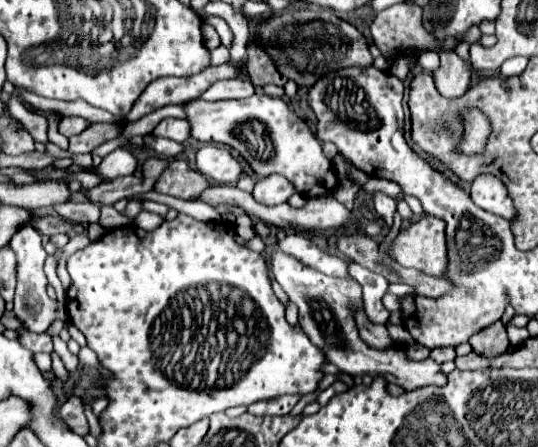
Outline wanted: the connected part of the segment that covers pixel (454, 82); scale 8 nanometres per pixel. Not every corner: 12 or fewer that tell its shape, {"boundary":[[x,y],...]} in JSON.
{"boundary":[[441,53],[433,77],[441,95],[459,97],[471,87],[471,65]]}

